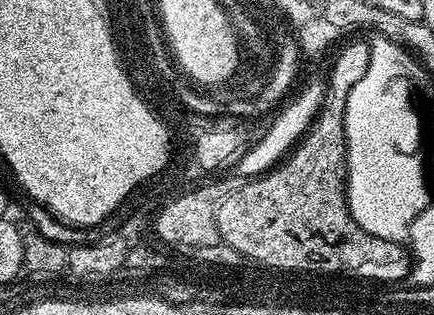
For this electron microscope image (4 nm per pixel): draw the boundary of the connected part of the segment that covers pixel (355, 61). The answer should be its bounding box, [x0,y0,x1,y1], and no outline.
[216,40,410,282]

